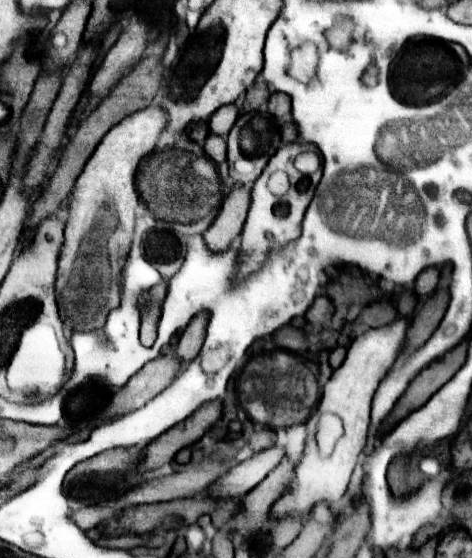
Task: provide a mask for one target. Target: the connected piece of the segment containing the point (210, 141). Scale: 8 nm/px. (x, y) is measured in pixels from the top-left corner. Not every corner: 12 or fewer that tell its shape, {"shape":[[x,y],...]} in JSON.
{"shape":[[218,134],[206,138],[204,150],[216,162],[226,160],[226,140]]}

